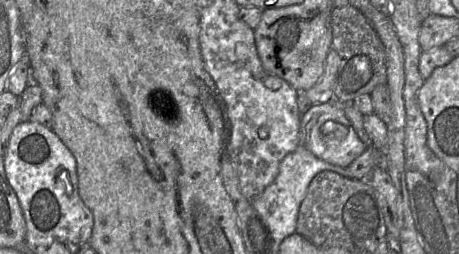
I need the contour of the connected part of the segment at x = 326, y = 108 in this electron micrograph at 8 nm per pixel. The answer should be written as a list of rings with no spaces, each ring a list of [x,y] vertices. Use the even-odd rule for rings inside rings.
[[[334,99],[312,105],[301,117],[300,128],[301,147],[327,163],[343,168],[347,168],[367,147],[346,117],[342,103]],[[329,120],[347,127],[348,135],[344,140],[336,139],[333,134],[322,134],[321,126]]]

